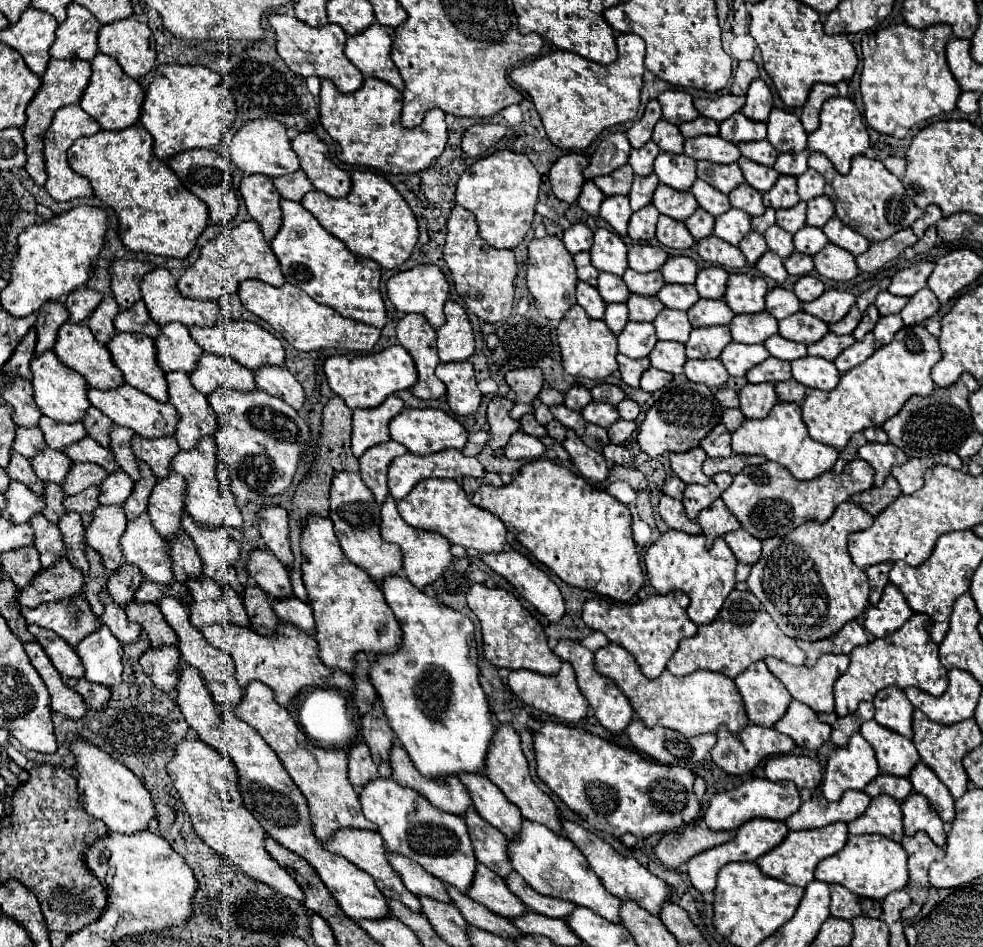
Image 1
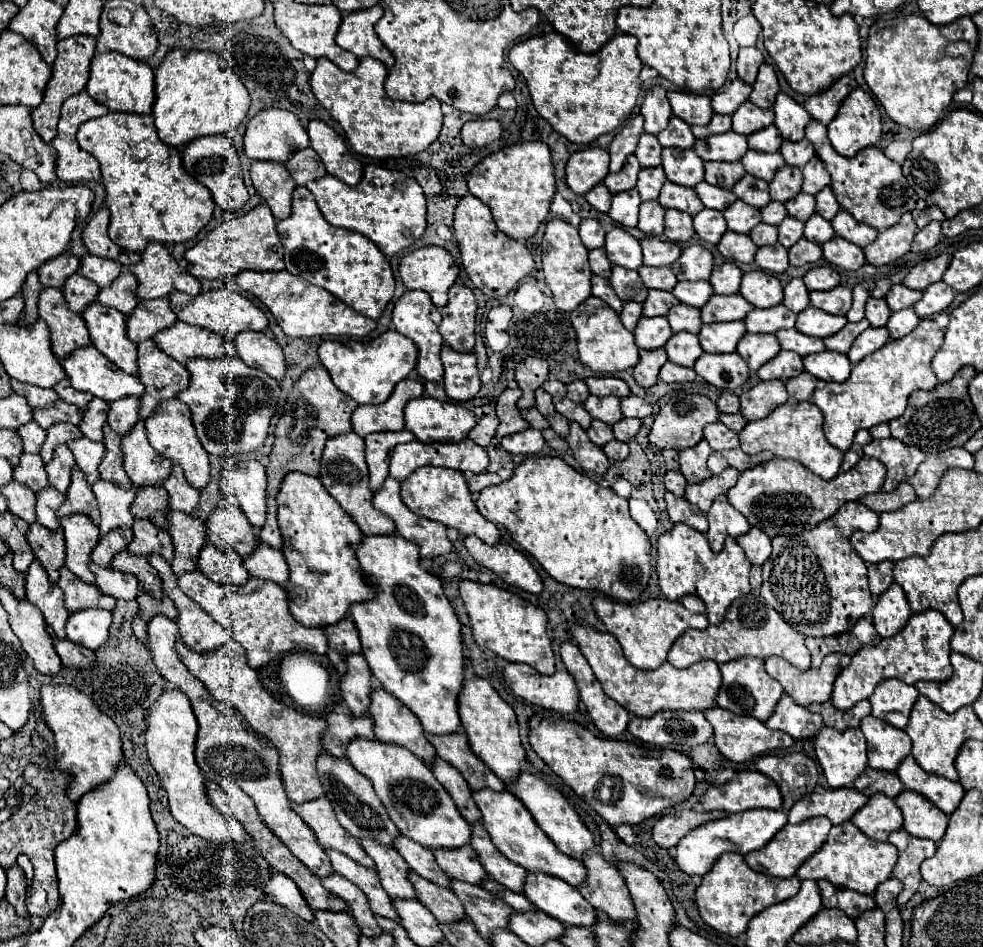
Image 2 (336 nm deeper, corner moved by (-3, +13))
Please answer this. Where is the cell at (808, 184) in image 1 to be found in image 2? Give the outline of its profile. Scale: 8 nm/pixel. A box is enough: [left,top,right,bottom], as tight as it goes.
[802,157,830,195]

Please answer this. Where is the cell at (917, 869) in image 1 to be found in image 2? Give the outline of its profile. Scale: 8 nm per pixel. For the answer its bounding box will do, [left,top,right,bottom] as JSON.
[888,829,936,905]

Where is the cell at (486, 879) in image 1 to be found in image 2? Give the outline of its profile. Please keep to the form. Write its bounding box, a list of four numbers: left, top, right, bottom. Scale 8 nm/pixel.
[434,845,488,885]

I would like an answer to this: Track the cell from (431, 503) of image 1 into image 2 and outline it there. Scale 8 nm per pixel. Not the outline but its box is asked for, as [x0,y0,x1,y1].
[402,467,500,545]

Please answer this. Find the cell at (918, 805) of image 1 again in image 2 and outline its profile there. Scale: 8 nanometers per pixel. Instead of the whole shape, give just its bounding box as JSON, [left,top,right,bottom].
[896,791,948,841]

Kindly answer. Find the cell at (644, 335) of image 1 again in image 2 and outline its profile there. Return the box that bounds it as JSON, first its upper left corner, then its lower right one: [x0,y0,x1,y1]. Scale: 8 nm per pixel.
[634,317,672,351]

